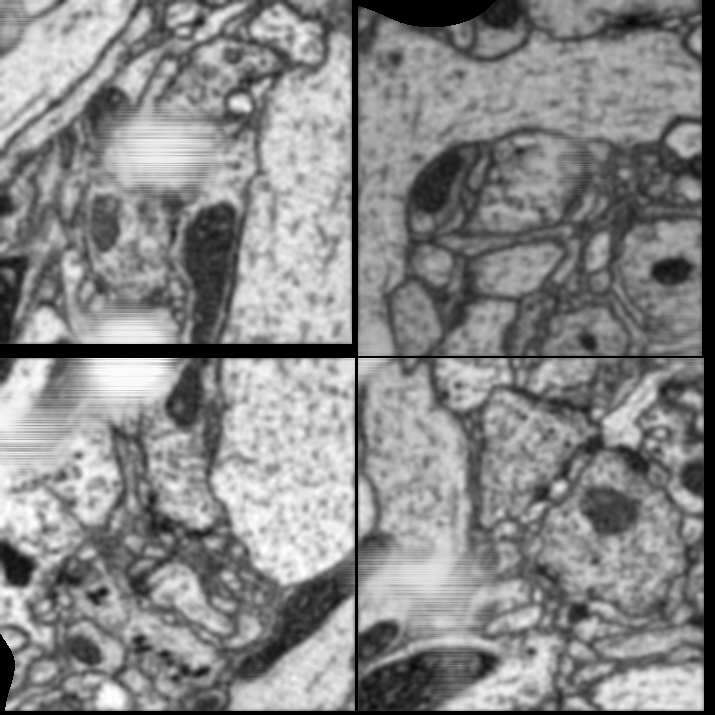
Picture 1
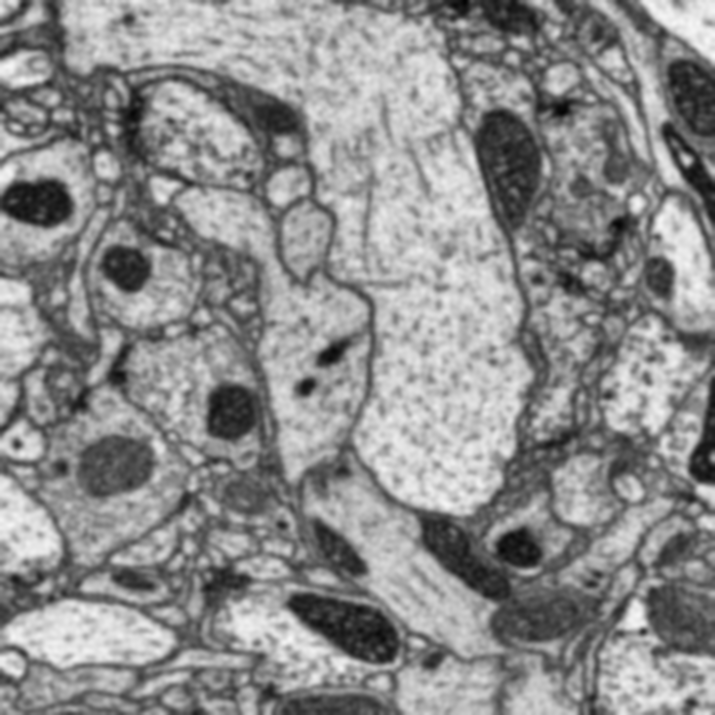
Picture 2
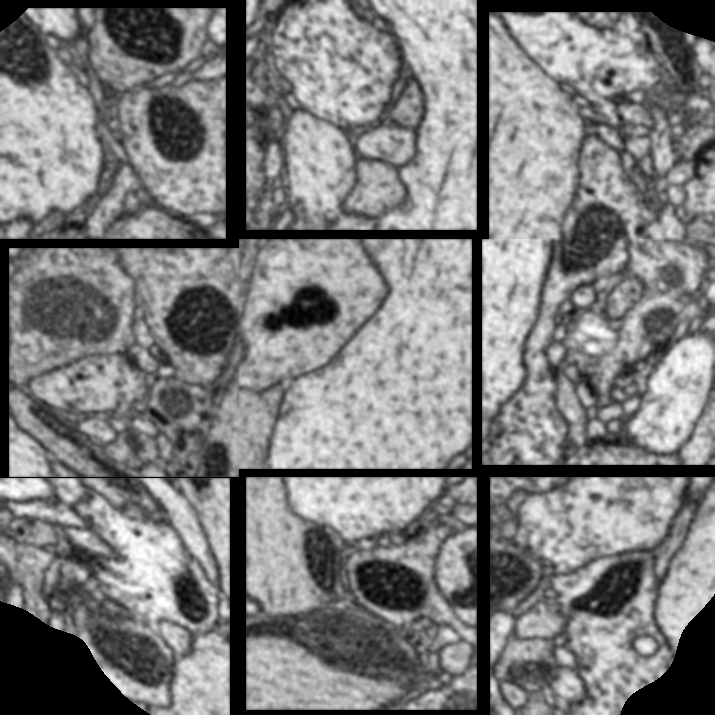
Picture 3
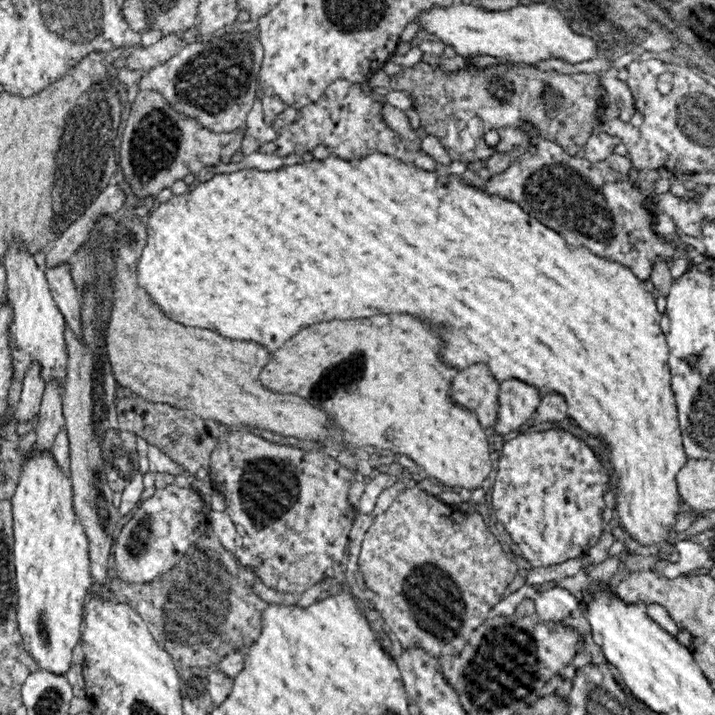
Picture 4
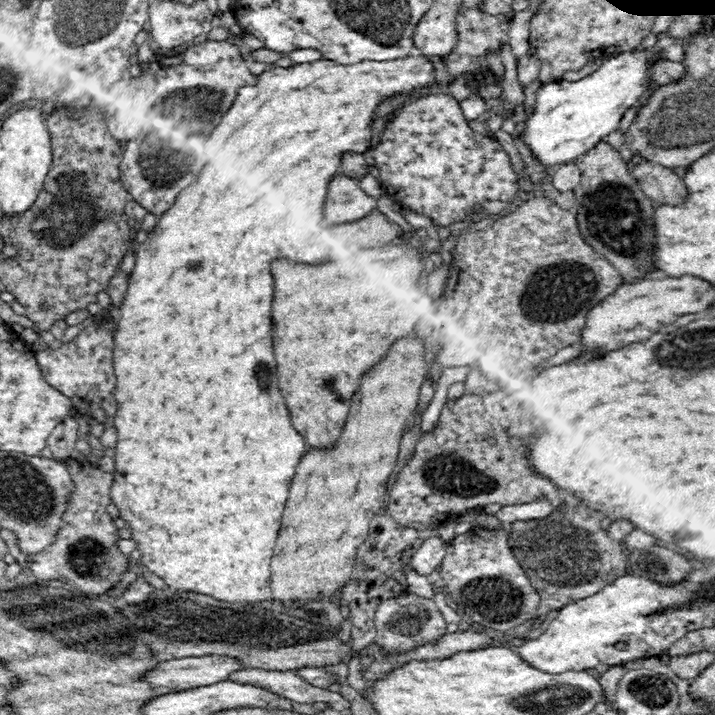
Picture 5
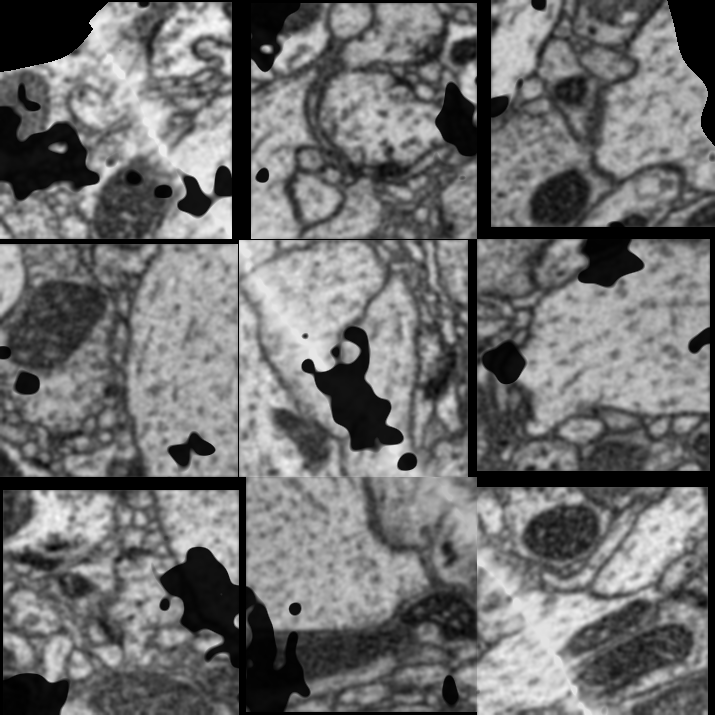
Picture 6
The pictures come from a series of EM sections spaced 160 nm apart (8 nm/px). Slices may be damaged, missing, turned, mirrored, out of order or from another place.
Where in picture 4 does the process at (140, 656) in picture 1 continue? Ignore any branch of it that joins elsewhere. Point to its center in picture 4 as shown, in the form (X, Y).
(217, 7)

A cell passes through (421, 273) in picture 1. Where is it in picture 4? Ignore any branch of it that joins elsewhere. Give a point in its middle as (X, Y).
(516, 400)

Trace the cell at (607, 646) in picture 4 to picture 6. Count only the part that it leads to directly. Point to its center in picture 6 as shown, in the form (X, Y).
(496, 48)

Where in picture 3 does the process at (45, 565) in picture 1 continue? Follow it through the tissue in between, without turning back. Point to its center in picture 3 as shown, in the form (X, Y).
(610, 602)

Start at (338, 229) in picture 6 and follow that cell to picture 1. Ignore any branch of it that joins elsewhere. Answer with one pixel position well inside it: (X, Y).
(416, 322)

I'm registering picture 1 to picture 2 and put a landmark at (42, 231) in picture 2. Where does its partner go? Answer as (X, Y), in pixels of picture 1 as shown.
(668, 290)

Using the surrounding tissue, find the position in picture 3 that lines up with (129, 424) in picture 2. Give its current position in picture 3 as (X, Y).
(112, 274)

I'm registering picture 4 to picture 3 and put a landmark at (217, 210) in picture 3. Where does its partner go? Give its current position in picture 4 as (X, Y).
(380, 512)

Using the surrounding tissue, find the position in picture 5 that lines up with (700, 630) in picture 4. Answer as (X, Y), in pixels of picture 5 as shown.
(598, 37)

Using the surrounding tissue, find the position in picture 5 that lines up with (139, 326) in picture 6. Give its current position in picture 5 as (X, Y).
(144, 249)

